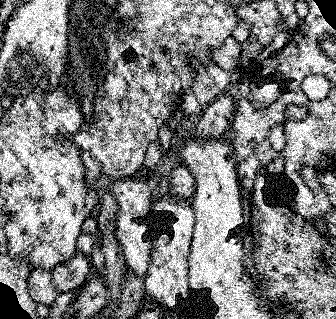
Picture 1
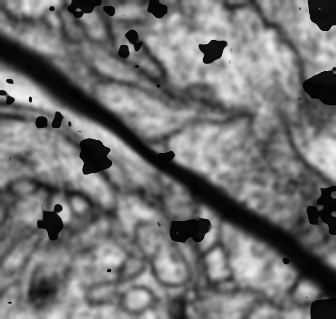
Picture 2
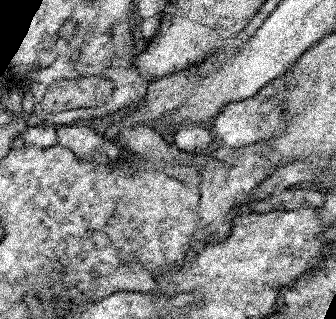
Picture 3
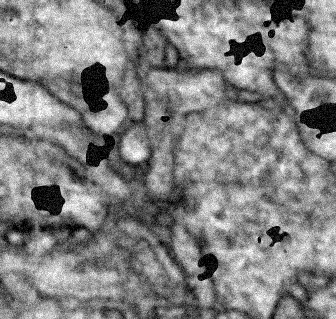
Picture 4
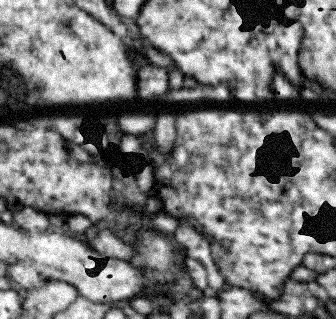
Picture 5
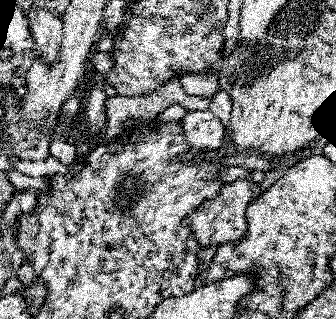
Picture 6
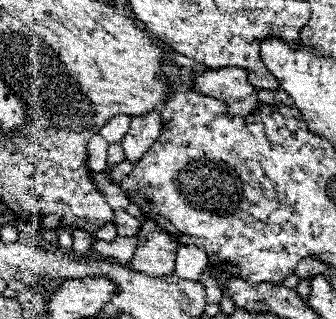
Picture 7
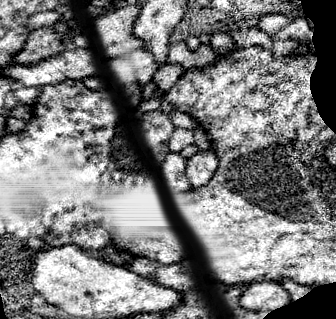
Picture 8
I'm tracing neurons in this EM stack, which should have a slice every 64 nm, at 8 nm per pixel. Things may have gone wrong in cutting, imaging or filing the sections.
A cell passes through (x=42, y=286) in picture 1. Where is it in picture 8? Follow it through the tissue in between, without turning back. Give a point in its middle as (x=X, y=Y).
(x=266, y=295)

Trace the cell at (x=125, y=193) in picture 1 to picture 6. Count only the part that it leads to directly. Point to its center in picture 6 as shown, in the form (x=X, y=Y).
(x=221, y=217)

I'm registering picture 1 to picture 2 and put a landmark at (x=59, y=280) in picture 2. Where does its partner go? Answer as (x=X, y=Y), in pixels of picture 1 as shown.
(x=329, y=154)

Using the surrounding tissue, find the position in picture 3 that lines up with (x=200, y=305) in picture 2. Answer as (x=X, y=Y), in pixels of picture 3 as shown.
(x=15, y=111)

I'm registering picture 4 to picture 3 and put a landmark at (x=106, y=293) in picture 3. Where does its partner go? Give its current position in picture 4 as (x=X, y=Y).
(x=314, y=158)

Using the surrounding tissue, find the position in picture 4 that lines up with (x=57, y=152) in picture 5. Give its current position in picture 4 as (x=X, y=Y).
(x=64, y=167)

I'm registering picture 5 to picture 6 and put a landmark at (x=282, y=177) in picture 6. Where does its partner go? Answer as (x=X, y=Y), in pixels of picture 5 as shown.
(x=170, y=55)

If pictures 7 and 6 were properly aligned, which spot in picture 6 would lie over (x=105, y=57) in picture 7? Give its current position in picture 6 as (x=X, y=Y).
(x=277, y=119)

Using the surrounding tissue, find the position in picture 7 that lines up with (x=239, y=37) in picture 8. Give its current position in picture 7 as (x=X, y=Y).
(x=39, y=235)

